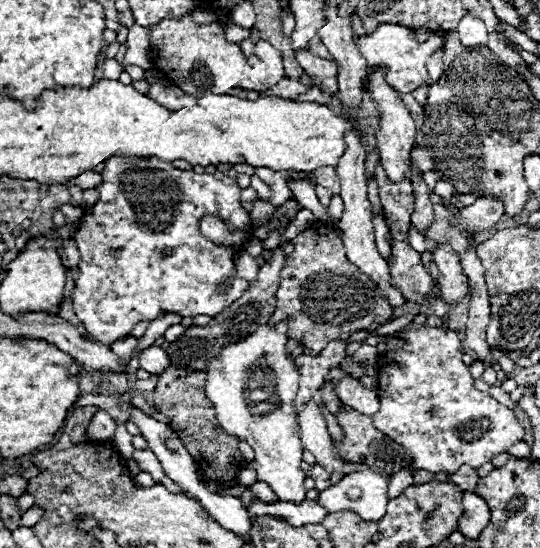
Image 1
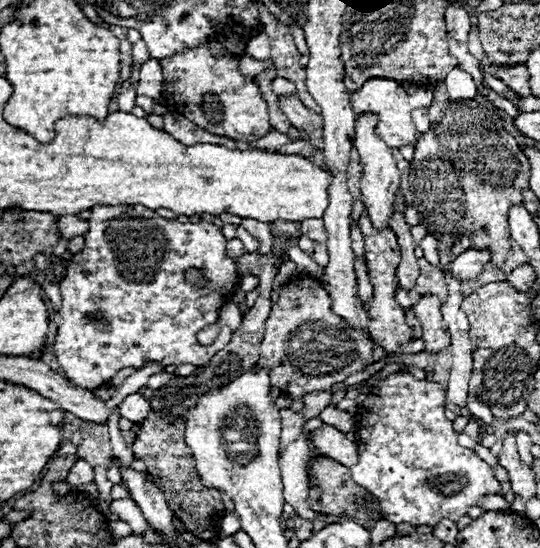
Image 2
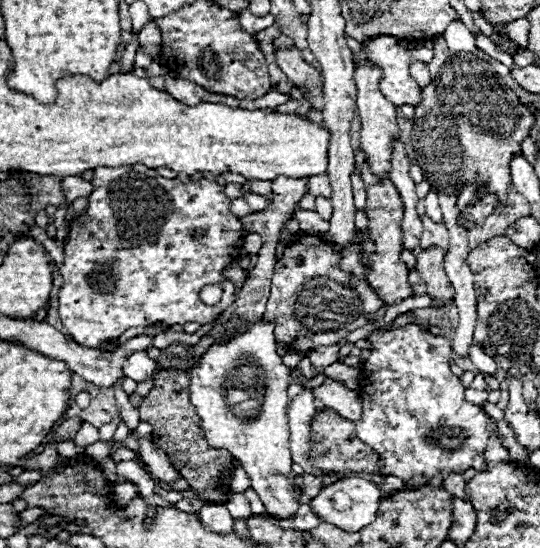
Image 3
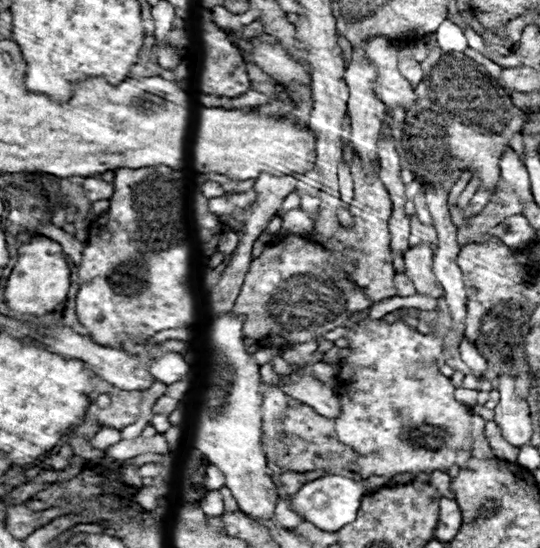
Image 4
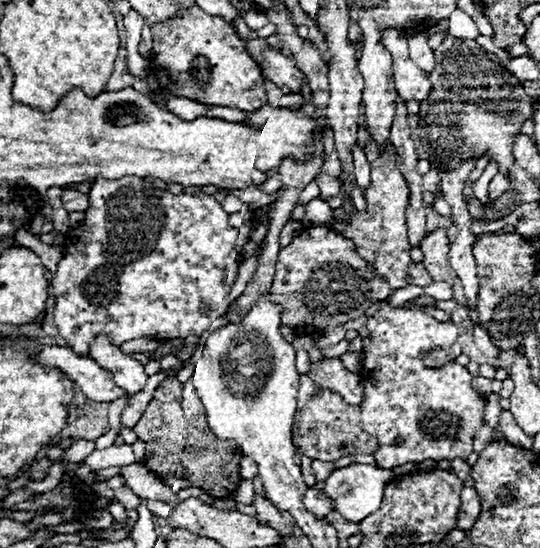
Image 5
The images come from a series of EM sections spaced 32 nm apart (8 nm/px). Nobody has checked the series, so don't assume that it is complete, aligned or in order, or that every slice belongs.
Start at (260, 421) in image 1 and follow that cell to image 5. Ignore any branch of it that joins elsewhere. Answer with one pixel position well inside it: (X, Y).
(246, 374)

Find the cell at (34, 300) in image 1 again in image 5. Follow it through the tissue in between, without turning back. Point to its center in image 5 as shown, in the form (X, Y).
(20, 292)

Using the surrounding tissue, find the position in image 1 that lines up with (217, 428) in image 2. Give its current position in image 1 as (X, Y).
(236, 378)

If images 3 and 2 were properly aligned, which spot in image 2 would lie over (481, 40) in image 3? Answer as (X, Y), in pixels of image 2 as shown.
(481, 86)

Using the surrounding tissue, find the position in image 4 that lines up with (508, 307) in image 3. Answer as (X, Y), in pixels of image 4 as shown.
(500, 306)

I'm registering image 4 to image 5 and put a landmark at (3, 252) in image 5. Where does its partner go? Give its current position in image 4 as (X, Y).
(23, 240)

